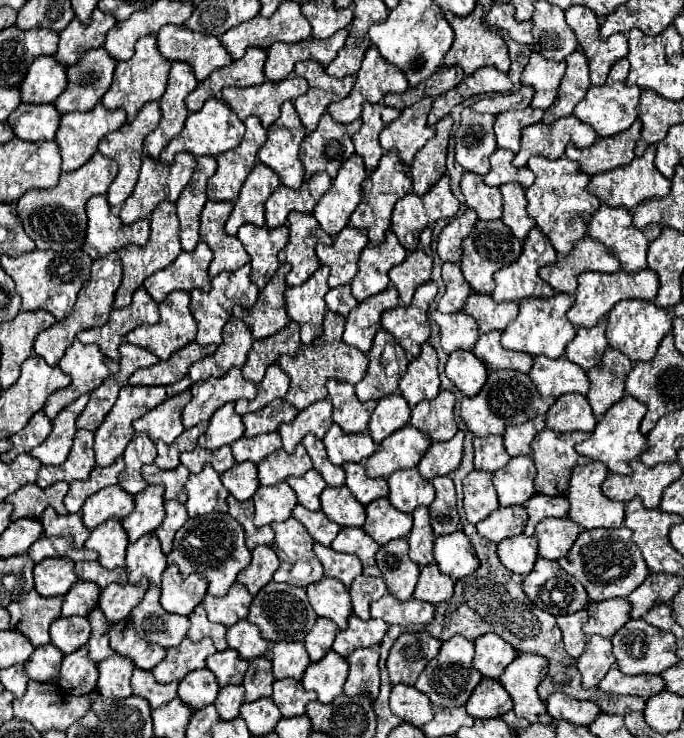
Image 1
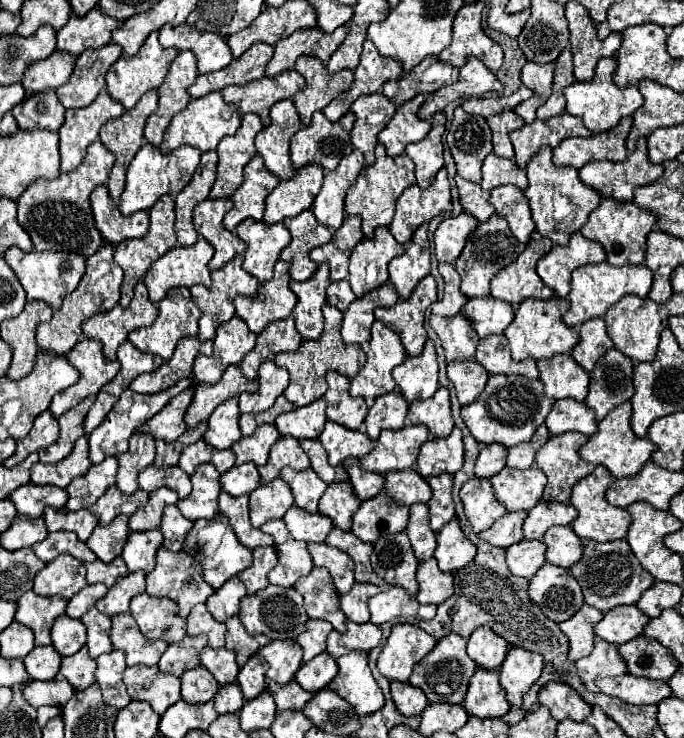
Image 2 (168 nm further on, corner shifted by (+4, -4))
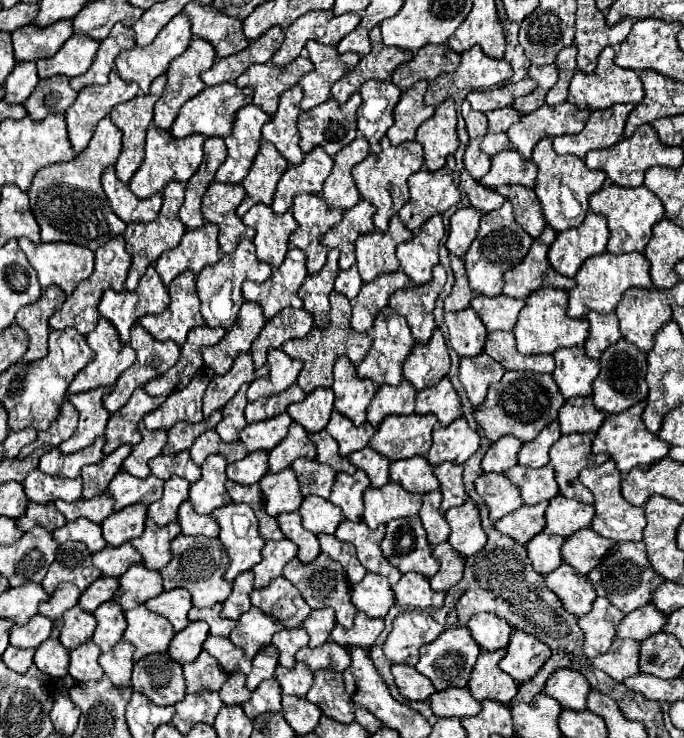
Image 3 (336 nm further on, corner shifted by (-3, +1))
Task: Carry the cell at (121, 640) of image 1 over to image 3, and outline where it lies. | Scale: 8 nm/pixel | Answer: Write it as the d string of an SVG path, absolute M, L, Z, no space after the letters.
M144 605L134 607L124 613L128 627L124 631L124 641L136 647L134 661L148 653L166 653L170 641L174 639L174 627L164 617L148 611Z

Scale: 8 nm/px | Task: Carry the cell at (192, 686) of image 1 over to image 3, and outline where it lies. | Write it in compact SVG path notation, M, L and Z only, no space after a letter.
M202 651L194 663L184 665L184 677L188 683L188 693L220 691L222 683L226 681L226 673L206 651Z

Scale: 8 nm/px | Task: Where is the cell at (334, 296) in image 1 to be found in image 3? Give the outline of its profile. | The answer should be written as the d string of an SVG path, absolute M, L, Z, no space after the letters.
M352 265L348 271L340 271L338 277L336 277L336 283L334 283L334 289L342 295L346 295L350 301L356 299L358 291L362 287L362 279L358 275L358 269L356 265Z

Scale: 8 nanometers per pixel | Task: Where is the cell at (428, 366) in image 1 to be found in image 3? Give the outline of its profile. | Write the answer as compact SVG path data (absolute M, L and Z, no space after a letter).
M434 329L432 339L426 345L416 345L412 349L412 355L408 355L404 361L404 379L420 391L440 383L448 369L450 357L444 335L440 329Z

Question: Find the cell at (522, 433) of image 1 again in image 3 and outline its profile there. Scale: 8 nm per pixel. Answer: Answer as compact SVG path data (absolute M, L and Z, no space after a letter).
M554 421L534 441L528 441L522 445L518 455L518 465L534 467L534 469L544 467L548 463L548 451L558 439L560 439L560 425L558 421Z

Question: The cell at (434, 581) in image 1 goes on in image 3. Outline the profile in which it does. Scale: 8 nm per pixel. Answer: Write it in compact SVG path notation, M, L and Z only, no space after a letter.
M440 543L438 547L434 547L432 555L438 559L440 569L430 579L430 587L434 591L448 591L452 585L456 585L462 579L464 559L452 547L448 547L448 543Z

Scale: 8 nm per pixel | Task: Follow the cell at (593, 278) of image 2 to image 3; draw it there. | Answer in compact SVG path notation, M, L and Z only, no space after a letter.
M600 253L584 261L580 271L576 273L576 287L570 289L570 305L568 315L572 319L586 317L588 311L598 313L612 313L622 297L622 293L630 287L644 287L650 289L650 263L642 253L624 253L624 255L612 255L612 253Z

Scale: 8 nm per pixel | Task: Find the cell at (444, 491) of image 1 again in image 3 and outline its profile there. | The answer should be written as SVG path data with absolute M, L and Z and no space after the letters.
M442 463L434 467L434 473L440 481L440 491L444 495L440 511L446 513L450 507L462 505L466 501L464 493L464 483L462 483L462 465L452 465L452 463Z

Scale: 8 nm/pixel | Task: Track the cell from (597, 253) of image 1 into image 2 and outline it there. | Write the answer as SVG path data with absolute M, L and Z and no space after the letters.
M575 232L565 246L553 246L551 252L537 262L537 274L549 288L555 290L557 296L565 298L571 290L573 270L597 262L605 262L603 246L585 238L581 232Z

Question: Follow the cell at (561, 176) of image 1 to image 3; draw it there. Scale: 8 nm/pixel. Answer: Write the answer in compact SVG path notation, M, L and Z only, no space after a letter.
M542 139L532 153L532 161L538 167L538 179L536 179L536 195L542 203L542 213L546 217L546 223L554 227L556 231L566 231L576 227L580 221L584 221L588 213L590 197L604 187L606 173L604 171L590 171L584 163L584 159L574 155L558 155L552 149L552 139Z

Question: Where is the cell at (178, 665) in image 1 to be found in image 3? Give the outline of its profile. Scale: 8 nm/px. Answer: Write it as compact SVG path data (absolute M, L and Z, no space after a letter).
M204 621L190 623L184 631L174 635L168 653L176 663L182 663L182 665L192 663L200 655L202 643L206 641L206 637L208 637L208 623Z

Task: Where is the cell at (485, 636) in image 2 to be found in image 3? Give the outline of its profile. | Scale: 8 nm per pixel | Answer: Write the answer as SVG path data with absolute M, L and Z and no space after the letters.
M490 613L474 615L468 623L468 629L472 631L472 637L482 651L506 649L510 641L510 633L512 633L512 629L508 627L504 619Z

